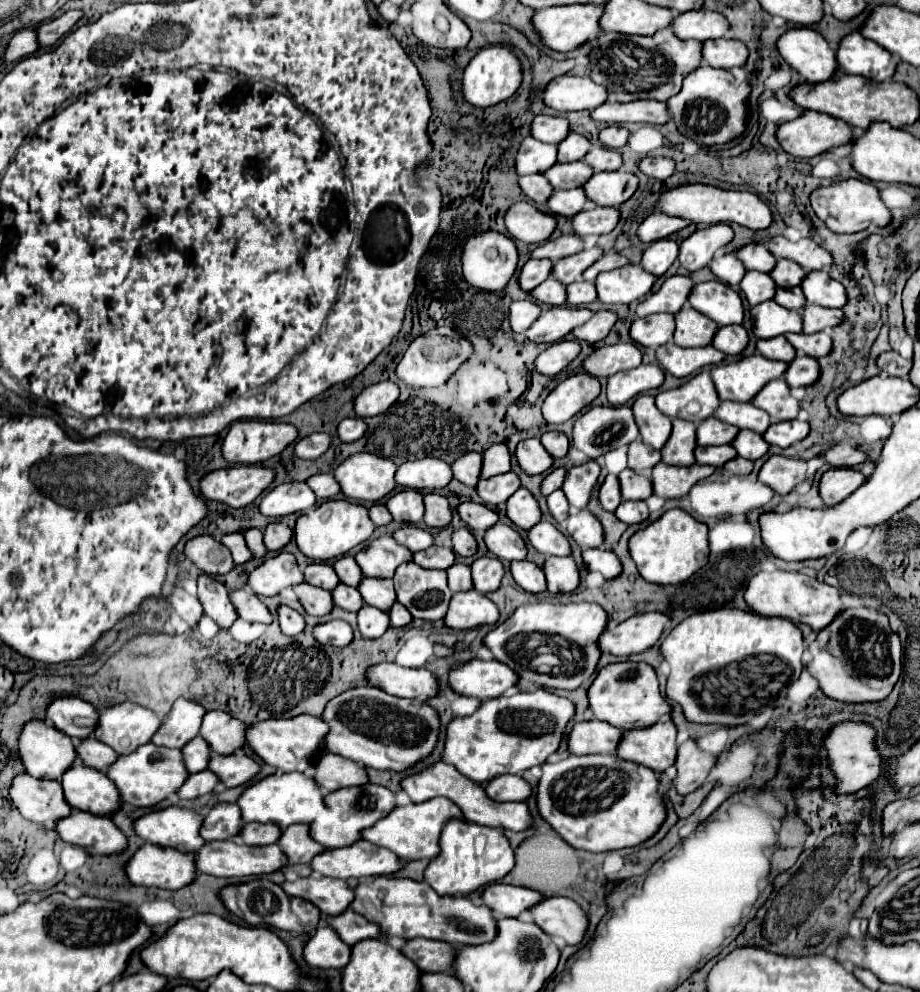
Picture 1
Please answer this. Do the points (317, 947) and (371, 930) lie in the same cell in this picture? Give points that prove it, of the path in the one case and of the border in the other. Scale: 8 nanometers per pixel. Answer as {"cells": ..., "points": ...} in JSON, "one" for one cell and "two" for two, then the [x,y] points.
{"cells":"two","points":[[327,925],[334,928],[340,935],[340,938],[348,946],[352,947]]}

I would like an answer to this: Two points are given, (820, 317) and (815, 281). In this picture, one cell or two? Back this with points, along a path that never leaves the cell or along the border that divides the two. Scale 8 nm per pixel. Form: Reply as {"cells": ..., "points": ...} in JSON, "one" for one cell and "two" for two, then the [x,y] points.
{"cells":"two","points":[[807,303],[815,304],[817,307],[843,309]]}

